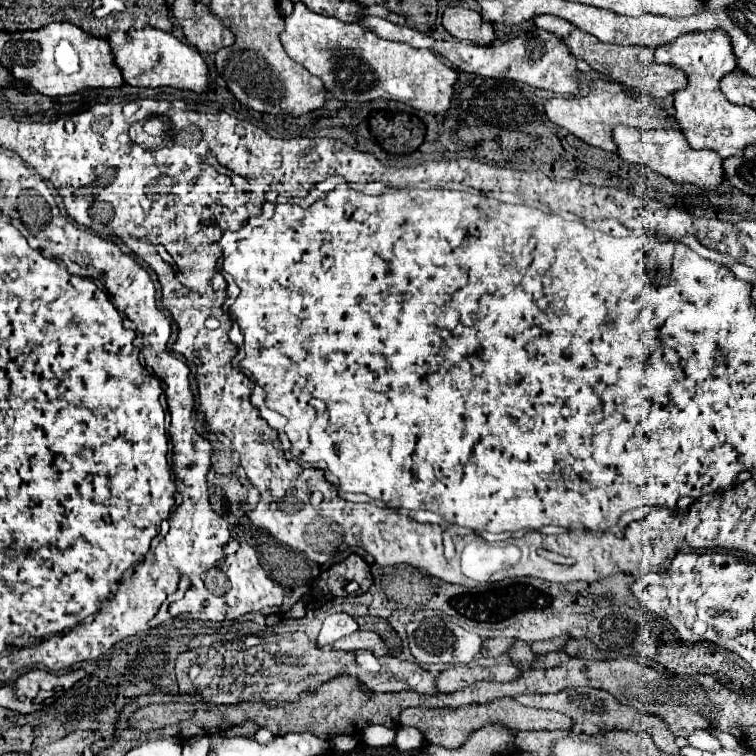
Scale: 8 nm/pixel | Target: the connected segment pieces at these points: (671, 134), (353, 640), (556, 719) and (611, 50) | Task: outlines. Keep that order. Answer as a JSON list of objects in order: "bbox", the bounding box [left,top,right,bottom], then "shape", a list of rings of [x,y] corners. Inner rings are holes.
[{"bbox":[613,126,723,190],"shape":[[[617,126],[613,130],[613,140],[619,148],[619,156],[627,162],[633,164],[641,164],[647,166],[679,184],[693,184],[697,188],[707,188],[707,190],[715,190],[719,188],[721,180],[723,180],[723,158],[715,156],[715,152],[711,150],[693,150],[683,132],[679,130],[671,130],[671,128],[663,128],[663,130],[637,130],[637,128],[629,128],[629,126]]]},{"bbox":[333,630,389,656],"shape":[[[357,630],[355,634],[341,638],[333,644],[335,650],[369,650],[375,656],[385,656],[389,654],[387,644],[381,640],[379,634],[375,632],[365,632],[365,630]]]},{"bbox":[401,698,573,748],"shape":[[[499,698],[491,704],[469,704],[463,708],[405,708],[401,712],[401,726],[415,726],[423,732],[429,744],[445,746],[445,748],[459,748],[467,736],[485,726],[485,724],[505,724],[511,730],[557,730],[557,728],[571,728],[573,722],[565,714],[553,710],[535,710],[527,708],[511,698]]]},{"bbox":[533,16,687,98],"shape":[[[537,16],[533,22],[535,22],[537,28],[549,30],[549,32],[555,32],[557,36],[561,36],[565,40],[565,44],[569,46],[573,56],[577,56],[579,60],[585,60],[595,72],[609,76],[611,80],[619,82],[621,86],[641,90],[643,94],[649,94],[649,96],[655,96],[655,98],[665,98],[665,96],[673,94],[675,90],[681,90],[681,88],[687,86],[685,72],[681,72],[679,68],[667,66],[667,64],[657,64],[655,58],[653,58],[653,50],[647,48],[647,46],[605,44],[605,42],[597,40],[595,36],[571,26],[567,20],[555,18],[555,16]]]}]

